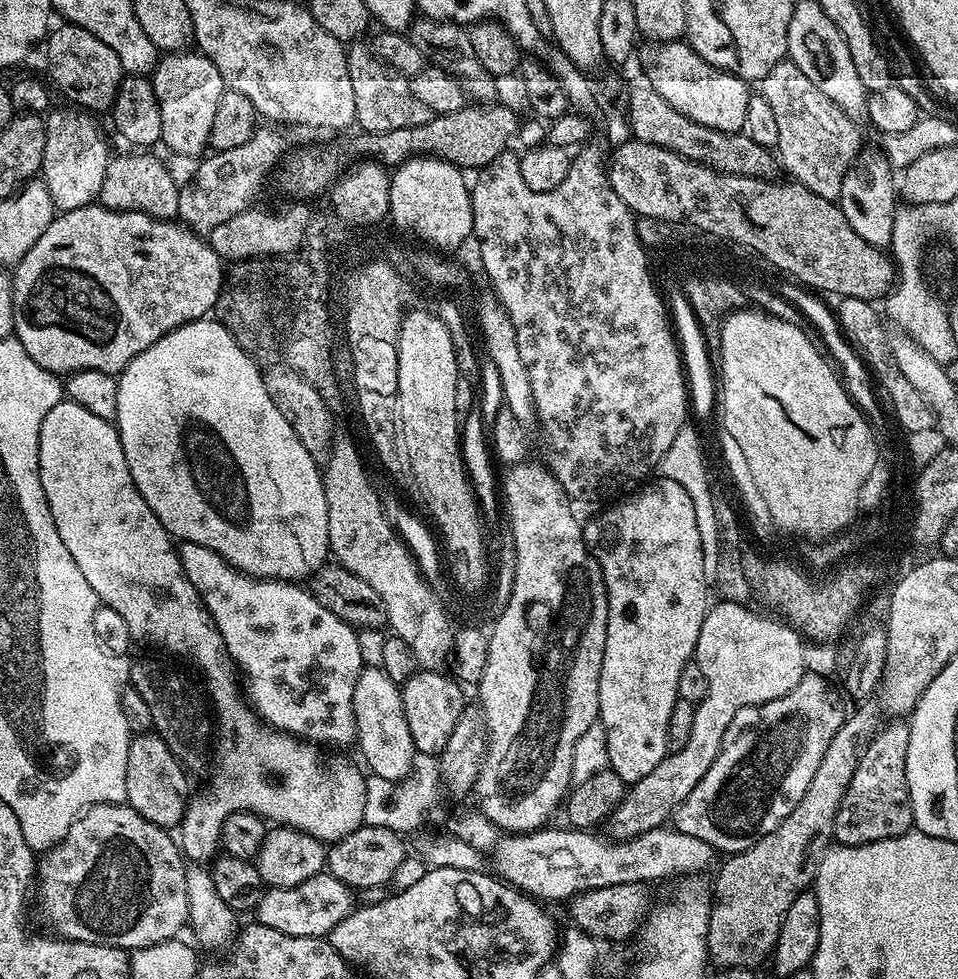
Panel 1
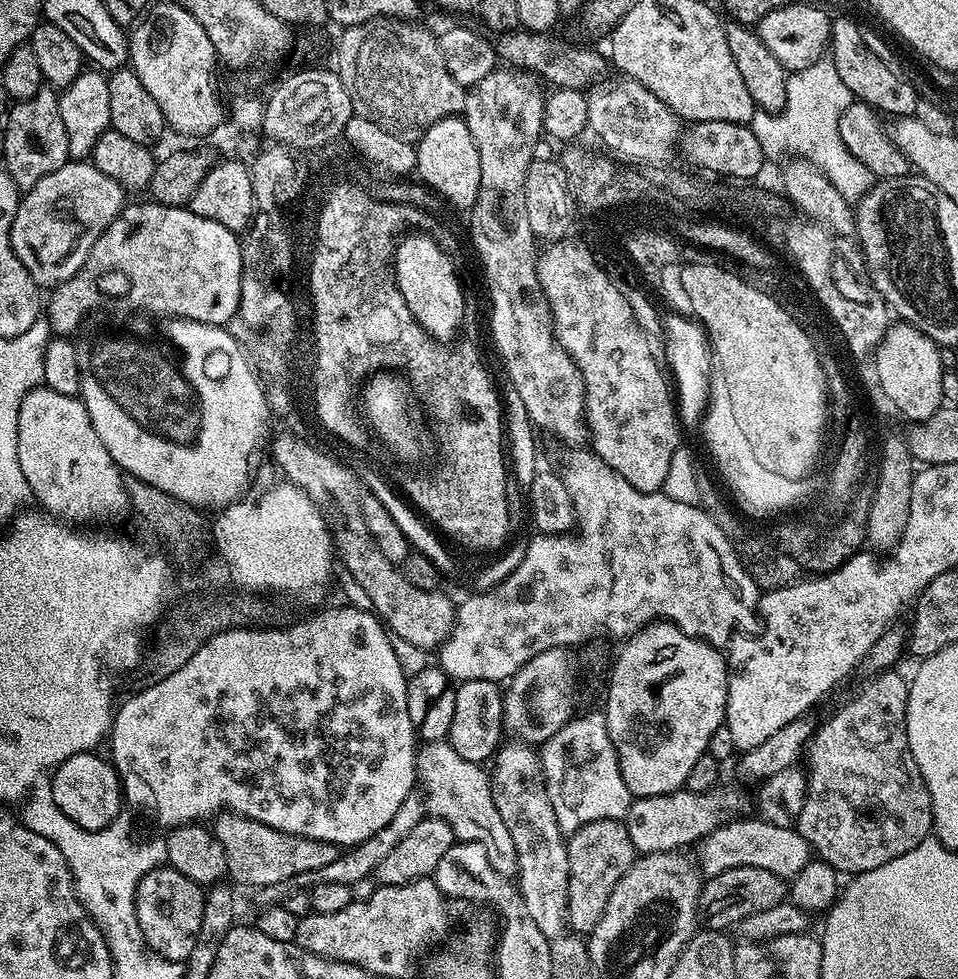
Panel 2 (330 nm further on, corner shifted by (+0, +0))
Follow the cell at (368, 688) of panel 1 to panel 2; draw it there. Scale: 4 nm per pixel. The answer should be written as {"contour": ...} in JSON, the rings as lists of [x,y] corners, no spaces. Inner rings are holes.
{"contour":[[[440,740],[433,744],[421,743],[416,754],[418,780],[427,793],[427,811],[445,820],[454,830],[457,841],[482,845],[488,863],[501,876],[515,877],[514,842],[510,839],[510,830],[506,830],[506,822],[502,822],[502,814],[498,814],[498,806],[494,806],[489,773],[485,769],[483,772],[480,764],[462,758],[451,744]]]}

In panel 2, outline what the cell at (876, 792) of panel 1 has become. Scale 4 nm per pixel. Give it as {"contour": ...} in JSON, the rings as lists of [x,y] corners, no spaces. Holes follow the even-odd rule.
{"contour":[[[880,670],[874,676],[870,677],[824,725],[817,727],[812,733],[811,739],[806,747],[806,759],[808,758],[807,775],[807,792],[805,794],[805,802],[802,806],[801,814],[795,822],[795,829],[800,836],[808,844],[809,849],[819,859],[826,861],[830,867],[836,869],[841,874],[863,874],[881,868],[890,863],[891,860],[902,858],[902,854],[912,852],[914,846],[925,843],[929,839],[930,833],[933,831],[932,822],[932,803],[930,802],[930,790],[926,786],[926,782],[922,778],[922,774],[918,770],[918,762],[914,762],[914,754],[910,750],[910,742],[908,741],[908,731],[906,730],[906,714],[908,713],[908,685],[907,679],[896,673],[896,670]]]}

